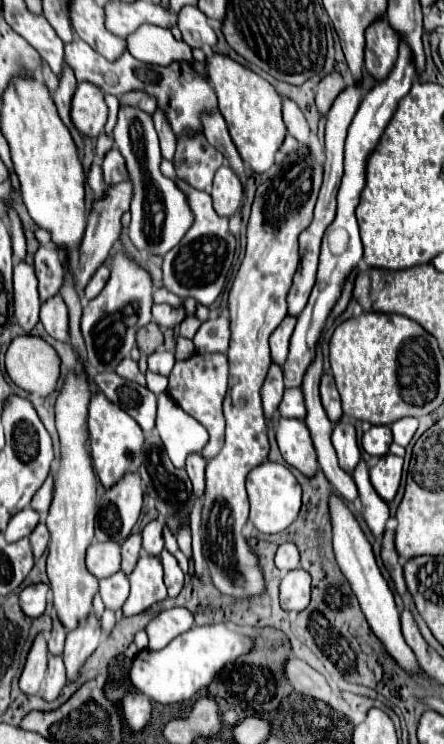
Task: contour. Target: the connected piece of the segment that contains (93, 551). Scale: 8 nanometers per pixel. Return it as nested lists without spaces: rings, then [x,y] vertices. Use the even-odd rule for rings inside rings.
[[[93,543],[87,551],[87,569],[105,579],[121,569],[121,545],[119,543]]]

